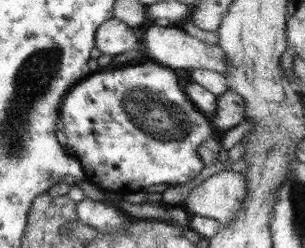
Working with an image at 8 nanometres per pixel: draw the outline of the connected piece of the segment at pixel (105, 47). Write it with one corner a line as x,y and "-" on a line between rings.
113,17
102,23
95,33
95,47
105,55
119,55
133,51
140,40
135,37
133,28

